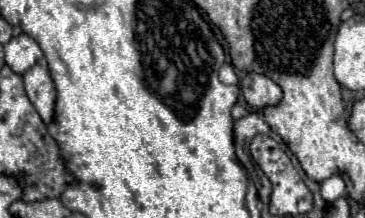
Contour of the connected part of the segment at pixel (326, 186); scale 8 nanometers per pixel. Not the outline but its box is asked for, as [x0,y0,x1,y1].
[320,174,346,202]

